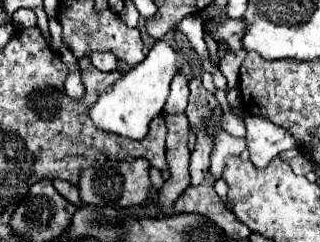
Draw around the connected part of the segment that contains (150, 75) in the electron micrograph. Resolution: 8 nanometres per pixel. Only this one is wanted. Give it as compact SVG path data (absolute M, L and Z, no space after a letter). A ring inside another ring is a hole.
M160 39L160 41L154 43L154 47L150 49L150 53L146 55L146 59L144 59L138 67L132 67L128 73L124 73L122 79L110 89L110 93L106 91L106 93L102 93L102 95L98 97L98 101L90 107L90 117L94 119L96 127L100 127L100 129L106 129L108 133L114 133L114 135L120 135L120 137L128 137L128 139L136 139L136 141L138 141L138 139L146 137L146 133L148 133L148 123L150 123L156 115L162 113L162 107L164 107L164 103L166 103L166 97L168 97L168 87L170 87L174 75L180 73L184 67L194 67L194 65L198 65L198 63L202 63L202 57L198 57L196 53L192 53L192 51L178 53L178 51L174 51L166 41Z

